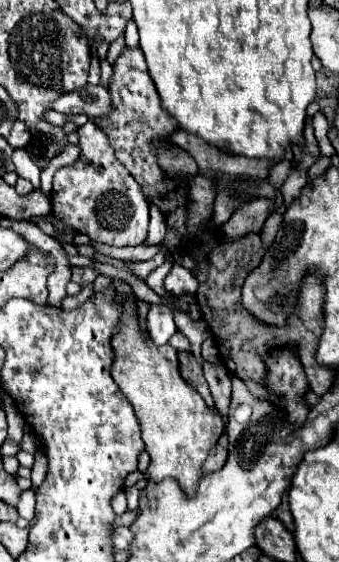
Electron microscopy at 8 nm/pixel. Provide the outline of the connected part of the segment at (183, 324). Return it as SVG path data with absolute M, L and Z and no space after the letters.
M180 310L173 313L178 330L189 339L193 355L202 363L204 360L201 355L201 344L212 335L208 324L204 320L193 321L187 313Z

